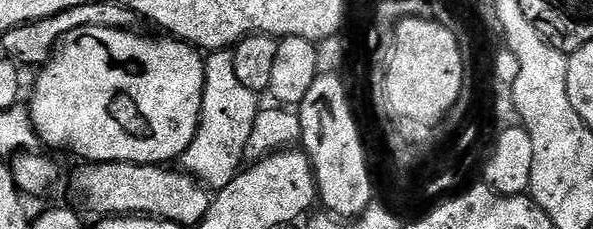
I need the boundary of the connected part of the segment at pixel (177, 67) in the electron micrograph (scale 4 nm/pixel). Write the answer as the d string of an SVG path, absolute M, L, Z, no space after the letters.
M88 25L71 31L61 40L61 44L54 50L52 57L37 77L33 85L33 102L28 102L27 108L33 118L33 128L38 136L47 141L55 149L66 149L69 153L78 153L85 157L86 162L100 163L103 161L130 161L136 165L165 165L176 162L191 147L201 122L201 108L203 107L203 91L205 90L205 63L202 54L188 41L178 41L172 35L157 35L161 37L147 37L143 33L133 33L132 28L112 29Z

